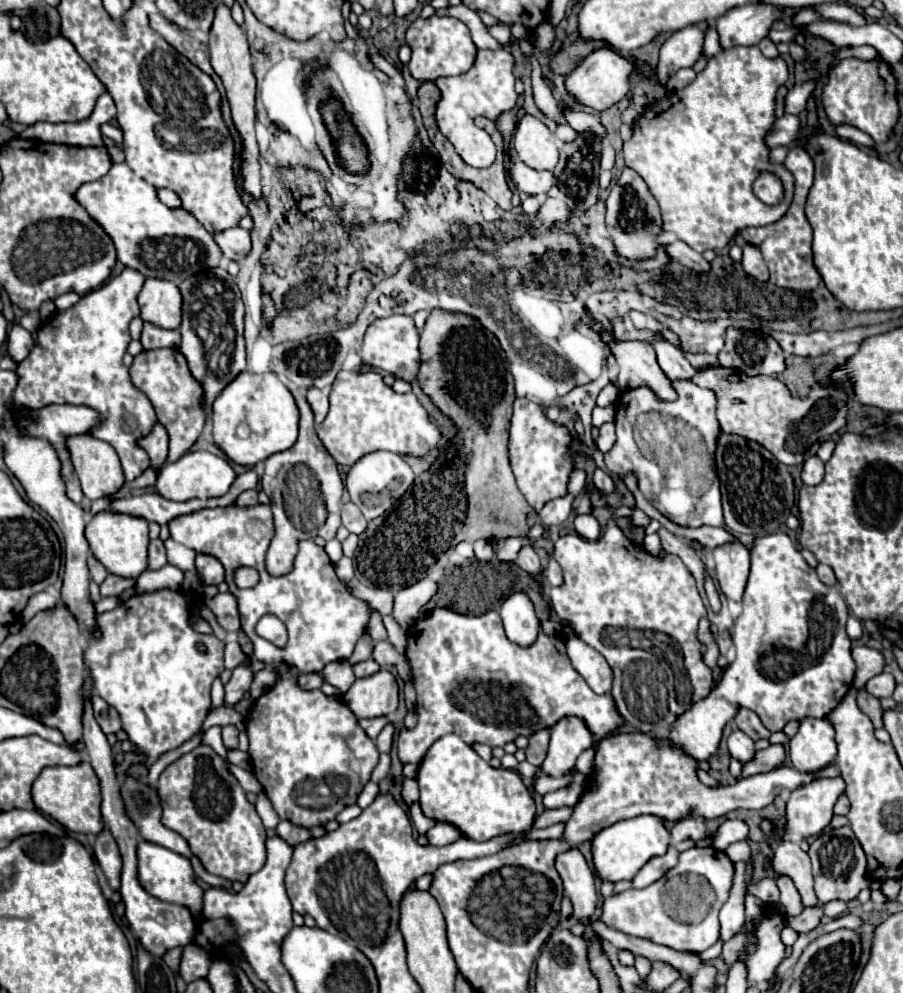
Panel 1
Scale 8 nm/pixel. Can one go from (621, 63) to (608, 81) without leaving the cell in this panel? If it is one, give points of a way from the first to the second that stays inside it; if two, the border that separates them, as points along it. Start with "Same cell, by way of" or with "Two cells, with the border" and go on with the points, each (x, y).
Same cell, by way of (616, 74)

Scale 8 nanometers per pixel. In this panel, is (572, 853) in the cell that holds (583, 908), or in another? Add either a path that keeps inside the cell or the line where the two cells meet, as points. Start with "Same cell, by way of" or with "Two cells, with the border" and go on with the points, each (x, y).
Same cell, by way of (585, 881)

